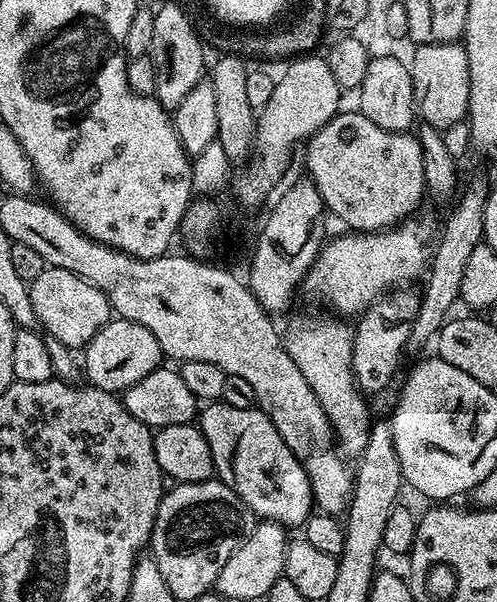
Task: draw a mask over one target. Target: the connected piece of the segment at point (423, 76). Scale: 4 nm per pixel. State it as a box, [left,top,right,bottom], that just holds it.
[408,42,470,129]

